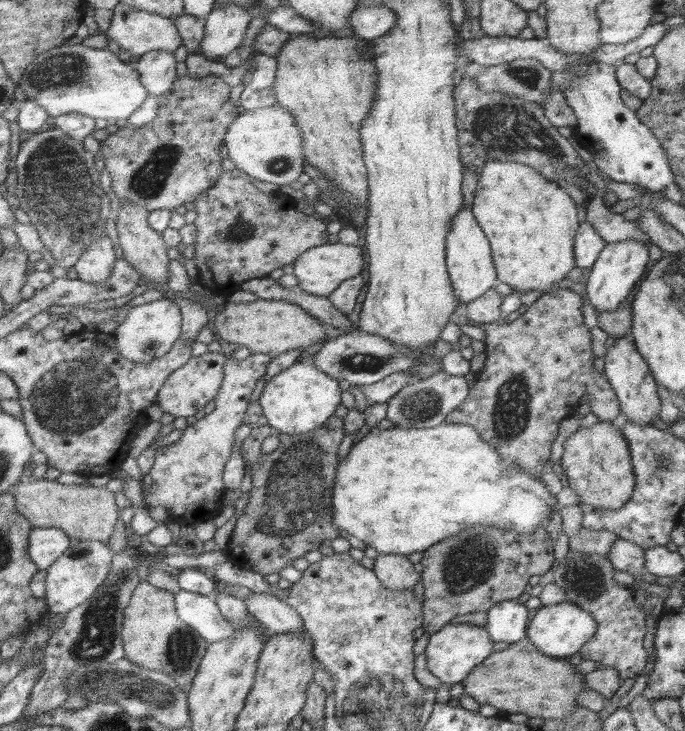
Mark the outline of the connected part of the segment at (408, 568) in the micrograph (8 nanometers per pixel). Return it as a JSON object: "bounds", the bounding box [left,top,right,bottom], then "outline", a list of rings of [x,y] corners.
{"bounds":[373,554,422,591],"outline":[[[380,554],[373,569],[386,587],[394,591],[413,590],[422,579],[413,562],[403,554]]]}

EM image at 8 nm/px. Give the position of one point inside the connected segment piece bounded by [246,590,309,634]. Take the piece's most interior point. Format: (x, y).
(280, 617)

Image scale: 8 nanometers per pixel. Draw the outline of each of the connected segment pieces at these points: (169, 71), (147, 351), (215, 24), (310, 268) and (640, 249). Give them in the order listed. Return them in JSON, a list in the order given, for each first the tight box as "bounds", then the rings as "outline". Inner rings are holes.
[{"bounds":[135,49,177,98],"outline":[[[163,49],[141,56],[135,68],[141,74],[141,83],[157,98],[173,87],[177,80],[175,56]]]},{"bounds":[113,296,184,363],"outline":[[[155,296],[154,301],[132,307],[124,321],[113,332],[116,347],[129,361],[148,363],[164,357],[182,338],[184,314],[180,306],[170,299]]]},{"bounds":[197,4,253,62],"outline":[[[218,4],[212,11],[212,14],[209,14],[206,19],[204,42],[197,54],[209,60],[219,60],[218,62],[222,62],[221,60],[227,54],[231,54],[235,48],[239,48],[244,44],[244,40],[248,36],[248,30],[252,26],[252,20],[253,13],[249,12],[247,8],[243,8],[243,6],[237,6],[237,4]]]},{"bounds":[293,242,364,297],"outline":[[[339,242],[327,243],[323,246],[316,246],[315,248],[309,249],[293,264],[295,276],[299,279],[298,286],[309,294],[330,297],[342,282],[361,274],[364,253],[364,247],[351,246]]]},{"bounds":[583,239,649,311],"outline":[[[625,239],[621,242],[605,243],[599,251],[595,262],[589,267],[589,275],[583,281],[585,296],[591,306],[597,311],[612,311],[619,303],[625,301],[625,296],[633,286],[641,280],[645,266],[649,262],[647,246],[635,239]]]}]

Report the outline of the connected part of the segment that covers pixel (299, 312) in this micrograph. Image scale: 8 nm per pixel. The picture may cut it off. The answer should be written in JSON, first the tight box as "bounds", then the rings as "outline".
{"bounds":[216,298,327,359],"outline":[[[258,298],[253,302],[233,303],[225,301],[223,308],[216,310],[217,337],[226,344],[246,346],[253,353],[263,353],[272,359],[284,352],[305,348],[316,342],[327,341],[325,327],[309,311],[297,303],[284,300]]]}

